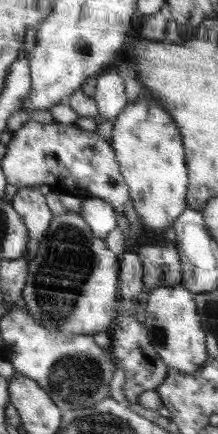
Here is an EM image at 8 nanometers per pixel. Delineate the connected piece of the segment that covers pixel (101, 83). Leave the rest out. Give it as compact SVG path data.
M113 66L96 79L97 85L92 97L97 102L97 109L106 120L114 122L129 104L125 95L125 82L120 77L119 70Z

